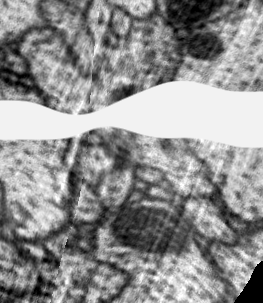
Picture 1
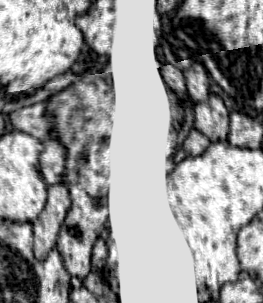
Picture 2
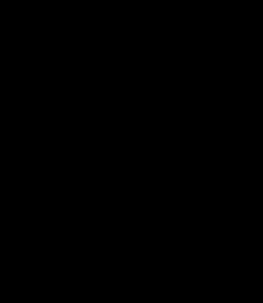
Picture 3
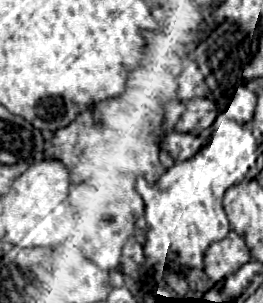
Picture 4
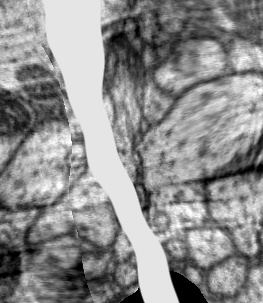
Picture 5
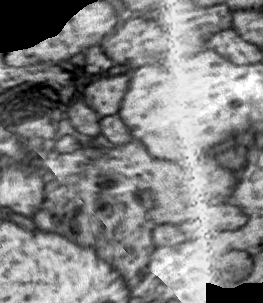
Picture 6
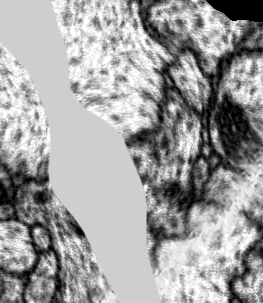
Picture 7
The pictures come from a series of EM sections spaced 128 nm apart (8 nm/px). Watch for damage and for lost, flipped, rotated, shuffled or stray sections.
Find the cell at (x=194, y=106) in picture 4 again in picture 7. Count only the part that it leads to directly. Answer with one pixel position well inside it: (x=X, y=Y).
(x=227, y=184)

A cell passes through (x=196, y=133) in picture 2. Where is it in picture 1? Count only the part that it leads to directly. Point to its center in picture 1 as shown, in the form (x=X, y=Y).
(x=91, y=161)

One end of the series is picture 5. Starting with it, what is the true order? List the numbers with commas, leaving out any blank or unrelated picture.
5, 2, 4, 1, 6, 7

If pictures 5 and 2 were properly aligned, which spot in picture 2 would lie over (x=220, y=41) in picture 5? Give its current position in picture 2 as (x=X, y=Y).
(x=221, y=90)

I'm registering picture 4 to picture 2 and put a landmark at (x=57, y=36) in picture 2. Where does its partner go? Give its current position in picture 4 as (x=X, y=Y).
(x=110, y=43)

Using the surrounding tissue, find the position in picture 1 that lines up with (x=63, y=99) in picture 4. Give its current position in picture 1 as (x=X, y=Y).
(x=211, y=60)

